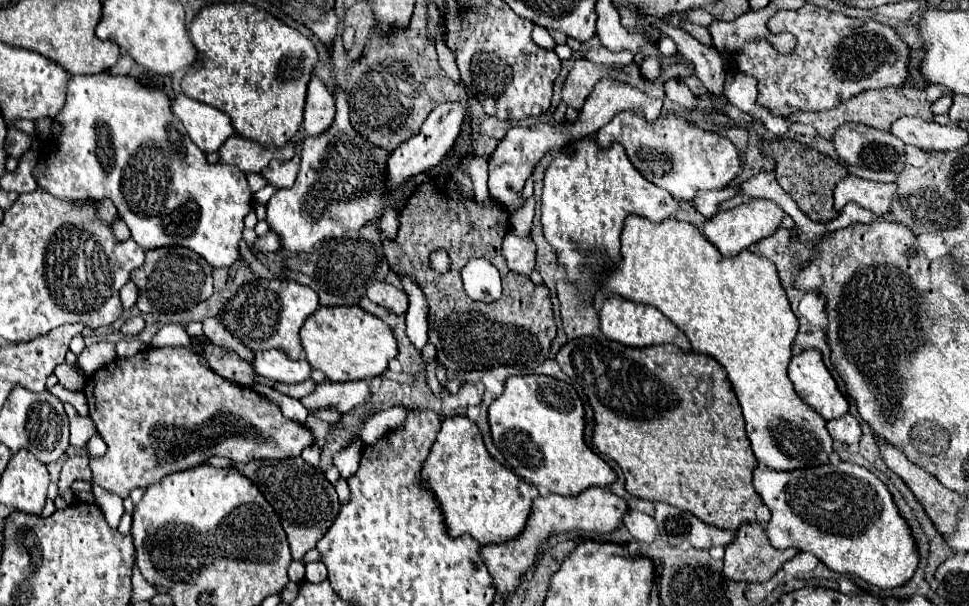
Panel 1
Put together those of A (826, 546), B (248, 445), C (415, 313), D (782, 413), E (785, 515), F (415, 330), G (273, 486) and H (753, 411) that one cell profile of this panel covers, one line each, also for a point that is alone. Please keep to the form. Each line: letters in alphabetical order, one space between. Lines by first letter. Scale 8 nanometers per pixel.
A E
B
C F
D H
G

